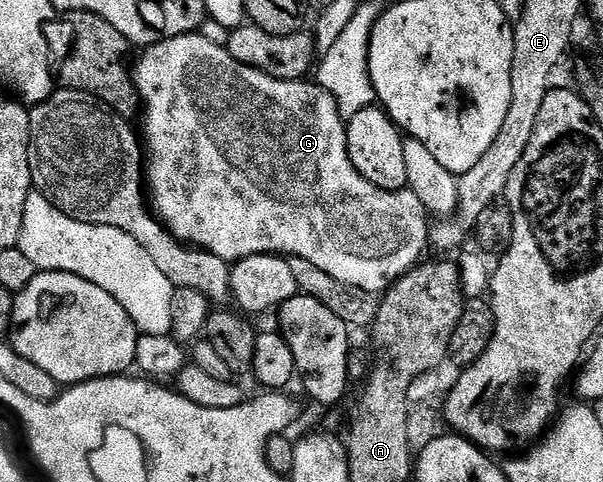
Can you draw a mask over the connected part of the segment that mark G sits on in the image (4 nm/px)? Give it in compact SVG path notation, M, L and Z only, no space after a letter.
M191 33L181 35L180 37L172 37L160 41L156 45L145 48L141 52L142 55L132 67L134 76L134 84L138 90L138 97L141 106L146 111L146 139L144 135L144 179L148 184L148 199L152 204L152 210L157 218L162 220L163 225L174 234L180 242L191 247L197 247L200 251L207 251L216 257L220 257L228 264L236 264L244 257L252 257L253 255L283 255L293 257L295 259L303 259L304 261L312 261L312 265L316 265L316 269L324 269L324 273L328 273L328 277L336 277L336 281L344 281L344 285L352 285L359 287L365 291L373 291L382 293L387 290L402 275L405 275L411 267L415 266L423 258L422 250L428 247L428 212L424 209L424 205L420 205L420 197L416 197L416 193L412 193L408 189L401 191L385 191L376 185L372 185L364 176L359 173L352 165L350 154L348 153L348 141L346 140L347 120L342 118L342 114L338 112L338 102L332 97L332 93L328 93L323 87L319 87L317 82L303 81L301 79L277 79L268 73L264 73L260 69L252 69L248 65L244 65L240 61L236 61L236 57L232 57L232 53L221 43L213 43L205 33Z

